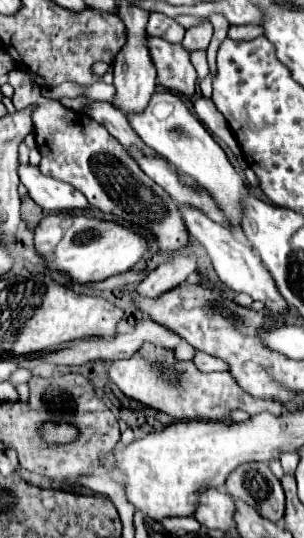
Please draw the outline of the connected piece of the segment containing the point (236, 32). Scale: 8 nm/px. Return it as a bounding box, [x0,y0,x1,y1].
[227,25,263,39]

